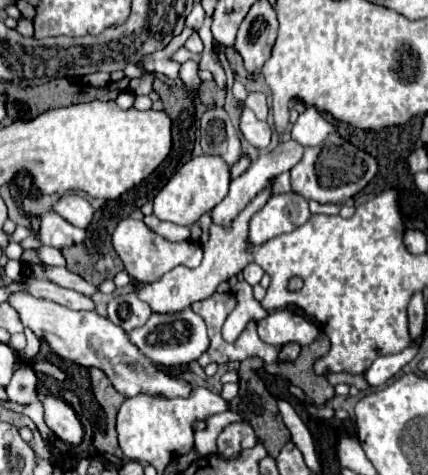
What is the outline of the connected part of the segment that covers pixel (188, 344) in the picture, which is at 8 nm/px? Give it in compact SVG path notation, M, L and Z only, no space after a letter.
M184 309L170 315L152 313L150 319L142 327L130 331L128 337L134 345L138 345L144 351L146 357L150 357L156 365L162 365L162 367L188 365L196 361L208 349L208 343L210 343L206 333L206 323L192 309Z

